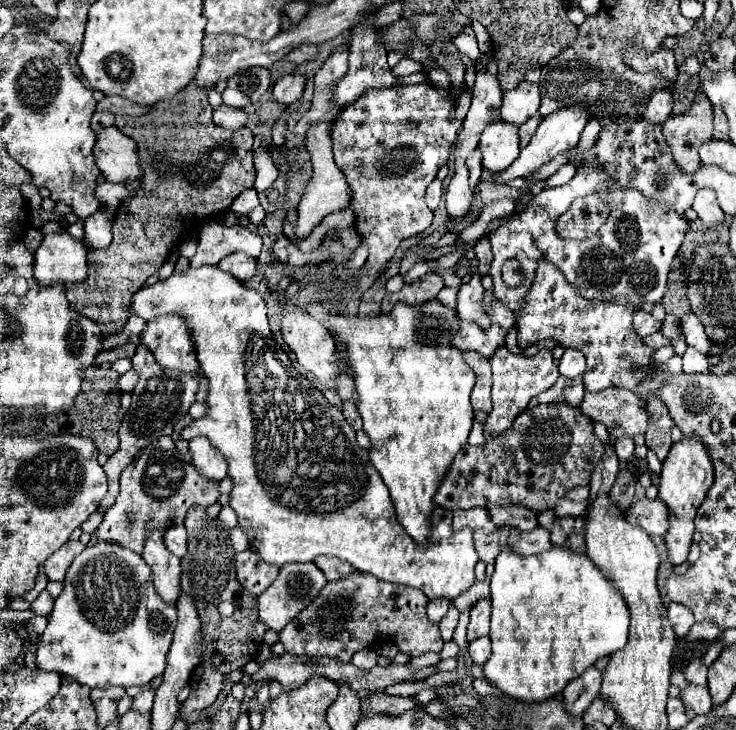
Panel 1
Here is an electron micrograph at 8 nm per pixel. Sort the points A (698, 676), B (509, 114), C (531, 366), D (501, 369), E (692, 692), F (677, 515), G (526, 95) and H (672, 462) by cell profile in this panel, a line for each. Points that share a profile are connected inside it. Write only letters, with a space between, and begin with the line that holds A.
A
B G
C D
E
F H

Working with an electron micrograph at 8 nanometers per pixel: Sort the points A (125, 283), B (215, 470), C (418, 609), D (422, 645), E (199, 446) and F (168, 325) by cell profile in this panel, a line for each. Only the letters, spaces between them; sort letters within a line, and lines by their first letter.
A
B E
C D
F

